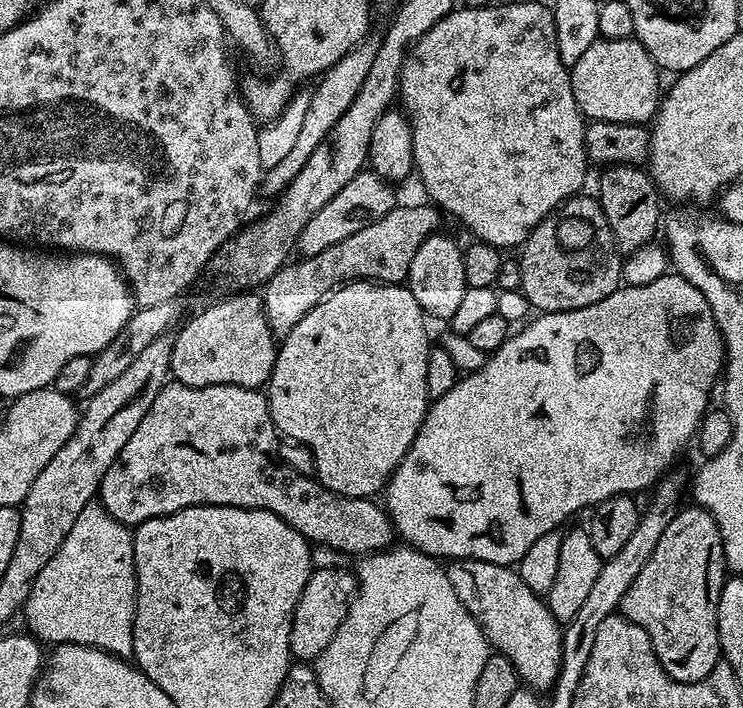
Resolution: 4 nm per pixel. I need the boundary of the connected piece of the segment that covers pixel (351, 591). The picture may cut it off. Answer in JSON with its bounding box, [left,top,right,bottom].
[290,567,357,661]

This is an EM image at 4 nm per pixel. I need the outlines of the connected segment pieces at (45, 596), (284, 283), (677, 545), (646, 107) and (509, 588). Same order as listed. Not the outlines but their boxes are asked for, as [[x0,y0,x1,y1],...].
[[22,502,136,657],[262,203,442,338],[618,506,726,684],[570,38,662,125],[447,560,562,692]]

